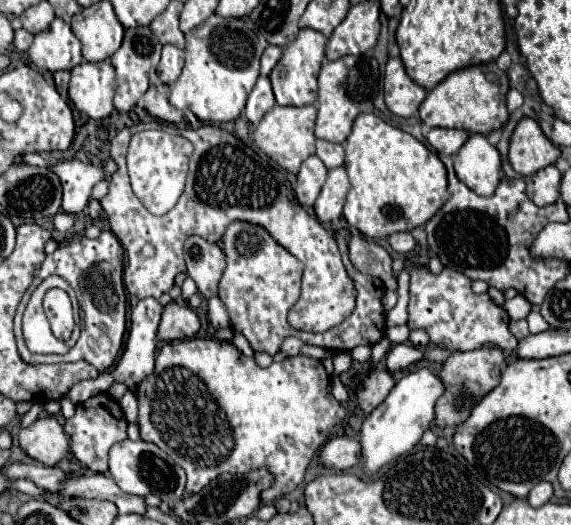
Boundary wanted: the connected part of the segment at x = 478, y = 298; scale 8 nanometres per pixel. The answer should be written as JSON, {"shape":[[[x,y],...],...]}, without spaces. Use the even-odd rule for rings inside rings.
{"shape":[[[409,265],[409,321],[407,327],[423,329],[429,335],[429,341],[437,347],[449,351],[469,351],[483,345],[501,347],[509,353],[515,351],[517,339],[509,333],[509,315],[497,305],[487,293],[475,295],[471,291],[471,279],[455,269],[443,269],[439,275],[433,275],[425,265]]]}

